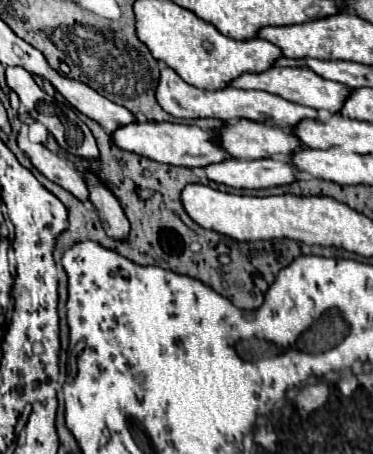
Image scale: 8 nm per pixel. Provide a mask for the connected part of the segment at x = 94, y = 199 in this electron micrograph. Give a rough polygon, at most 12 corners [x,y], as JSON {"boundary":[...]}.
{"boundary":[[83,173],[91,203],[105,233],[127,239],[129,221],[117,197],[93,175]]}

